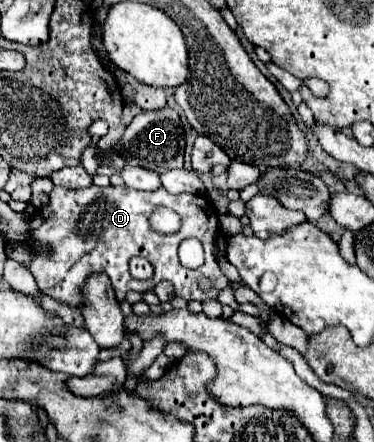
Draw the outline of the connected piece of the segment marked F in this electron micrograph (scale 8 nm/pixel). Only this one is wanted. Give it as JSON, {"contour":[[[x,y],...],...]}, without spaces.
{"contour":[[[165,107],[157,111],[143,111],[133,117],[133,121],[125,127],[123,137],[111,147],[113,153],[121,155],[129,165],[143,167],[155,173],[167,169],[181,169],[183,167],[183,153],[185,153],[185,133],[177,111]]]}

